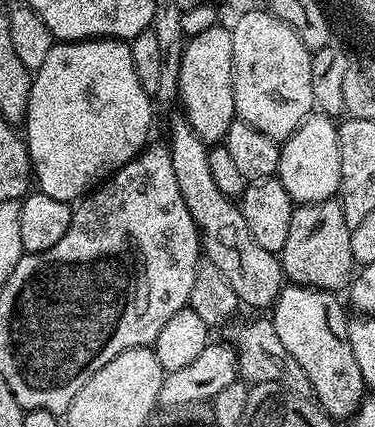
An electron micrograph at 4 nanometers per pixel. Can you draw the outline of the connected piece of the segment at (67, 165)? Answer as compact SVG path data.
M94 39L92 41L62 41L55 43L51 51L47 51L47 59L43 59L43 67L33 73L33 86L27 103L27 111L23 122L23 136L29 147L29 160L33 163L33 177L35 185L40 192L51 195L51 199L76 202L84 198L94 187L100 186L106 179L112 178L118 169L123 168L132 158L136 157L142 149L146 148L150 140L149 128L153 125L154 102L147 91L143 91L143 83L139 83L139 75L135 75L135 63L131 63L131 51L128 44L116 39Z

